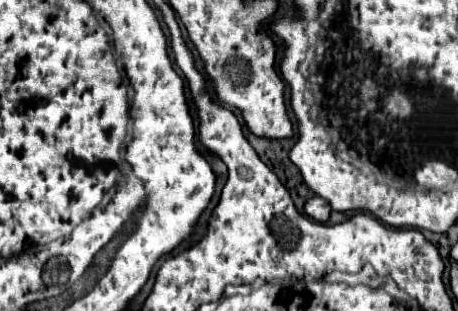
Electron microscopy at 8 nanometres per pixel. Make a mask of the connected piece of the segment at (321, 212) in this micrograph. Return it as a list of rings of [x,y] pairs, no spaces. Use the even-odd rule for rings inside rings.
[[[312,197],[312,199],[308,199],[306,205],[304,205],[304,211],[306,211],[308,217],[312,217],[312,219],[316,219],[316,221],[320,221],[320,223],[326,223],[328,217],[330,217],[330,205],[328,205],[328,201],[322,199],[322,197]]]

